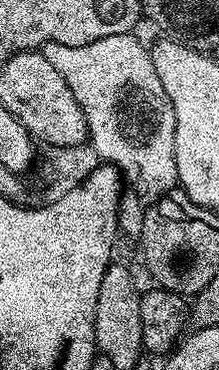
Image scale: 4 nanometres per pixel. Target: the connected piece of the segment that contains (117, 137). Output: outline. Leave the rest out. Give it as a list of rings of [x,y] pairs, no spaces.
[[[126,32],[113,34],[109,38],[101,38],[97,42],[89,42],[85,46],[61,46],[60,44],[44,44],[41,51],[43,57],[65,78],[69,90],[73,90],[73,98],[81,106],[87,119],[89,145],[104,164],[111,164],[119,169],[125,187],[119,201],[119,231],[125,237],[138,237],[143,229],[143,219],[150,204],[155,204],[168,195],[178,185],[177,158],[175,157],[175,115],[173,102],[169,102],[169,94],[165,94],[165,86],[161,86],[161,78],[157,78],[157,70],[153,70],[150,51],[138,40],[138,35]]]

